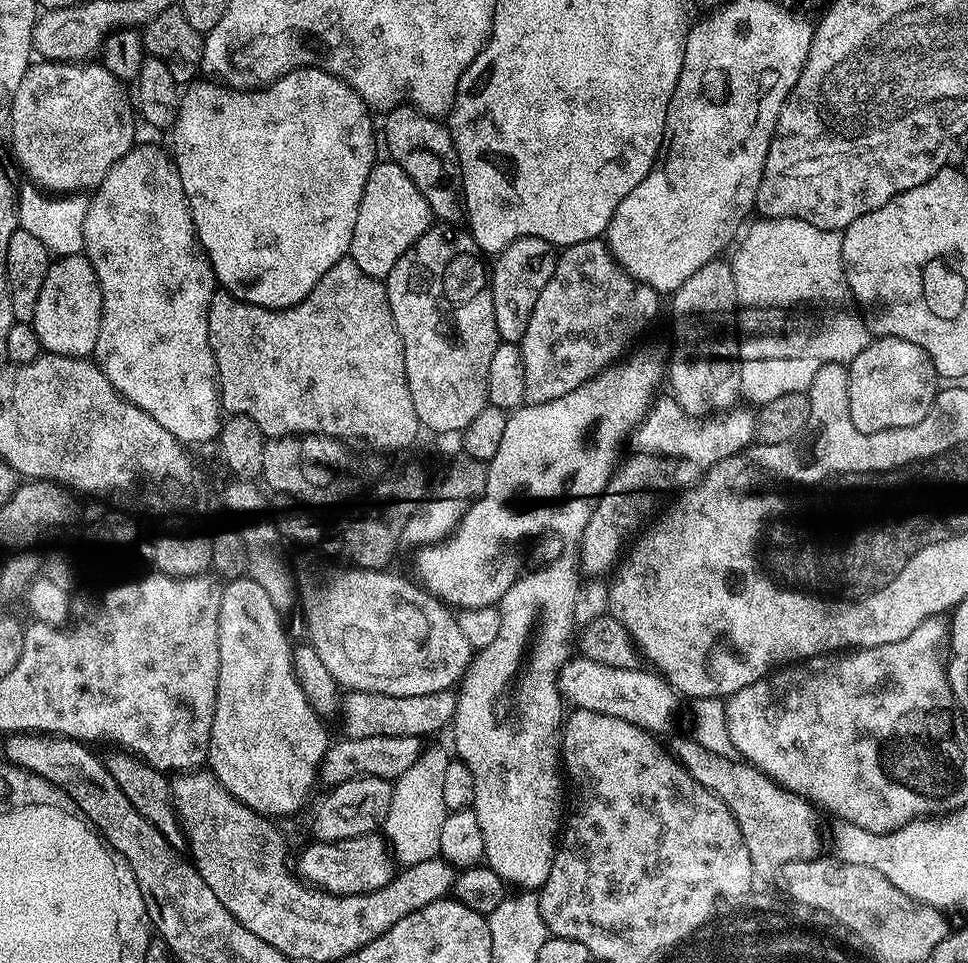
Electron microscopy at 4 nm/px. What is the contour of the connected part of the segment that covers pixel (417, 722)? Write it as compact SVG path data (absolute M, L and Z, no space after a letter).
M351 690L345 691L342 696L342 703L338 708L338 717L344 723L343 735L349 740L354 738L374 738L375 736L418 736L427 738L432 736L435 732L440 732L449 727L452 723L452 716L456 713L456 692L449 690L447 692L435 692L434 694L414 694L413 696L391 696L390 694L374 694L373 692L353 692Z

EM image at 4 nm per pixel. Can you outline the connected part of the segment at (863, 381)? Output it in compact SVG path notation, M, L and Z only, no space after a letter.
M881 336L873 339L862 354L855 356L847 370L850 418L858 430L874 434L882 430L909 428L930 414L938 391L938 377L932 359L922 346L914 346L914 342L902 338Z

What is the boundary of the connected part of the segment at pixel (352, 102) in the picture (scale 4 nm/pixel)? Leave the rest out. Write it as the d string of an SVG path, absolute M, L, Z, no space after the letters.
M297 66L285 76L281 76L279 80L273 80L267 88L245 92L235 86L225 86L220 82L213 83L208 78L201 79L195 86L183 89L180 113L176 115L176 127L171 133L173 136L170 155L175 160L176 169L182 178L182 190L186 190L196 237L200 239L204 253L208 255L217 285L234 298L263 308L289 308L302 302L302 298L306 298L306 294L314 290L314 286L318 284L318 278L322 278L322 274L326 274L326 270L330 270L334 262L345 259L349 255L348 247L354 238L354 221L358 218L362 190L366 190L366 178L370 178L370 170L373 164L377 163L374 150L374 127L372 128L372 120L368 117L370 115L368 105L344 80L339 80L337 76L324 71L319 66L311 67Z

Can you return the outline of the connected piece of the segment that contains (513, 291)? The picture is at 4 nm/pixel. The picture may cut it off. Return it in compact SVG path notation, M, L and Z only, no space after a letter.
M518 238L506 246L496 257L496 265L490 268L490 283L494 298L494 318L498 322L498 334L505 344L519 344L526 334L526 322L534 314L538 294L542 294L546 282L554 274L557 249L542 238Z

